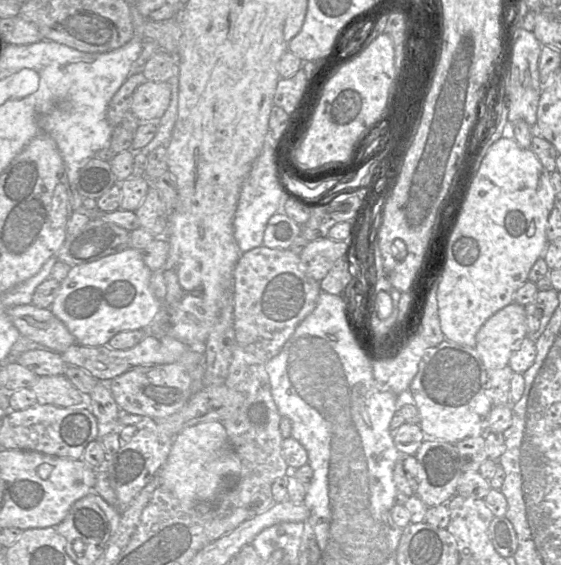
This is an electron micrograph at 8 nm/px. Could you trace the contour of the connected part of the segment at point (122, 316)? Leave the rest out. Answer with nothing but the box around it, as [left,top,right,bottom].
[50,248,161,346]

